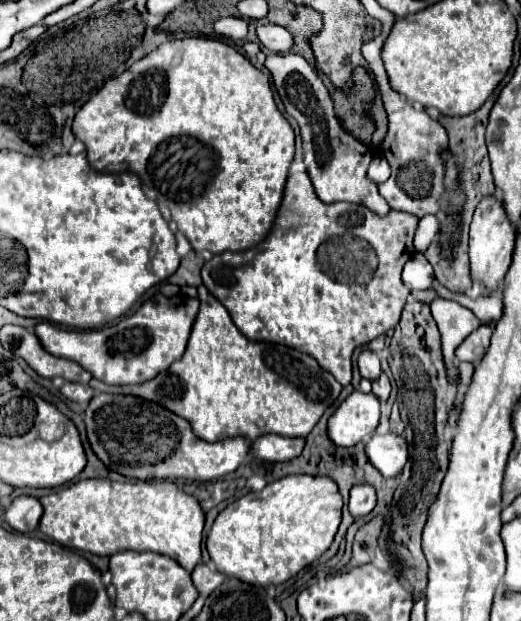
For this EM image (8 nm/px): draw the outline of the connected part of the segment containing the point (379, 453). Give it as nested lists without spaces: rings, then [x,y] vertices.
[[[374,433],[366,445],[366,455],[386,479],[396,477],[408,461],[408,443],[396,433]]]

